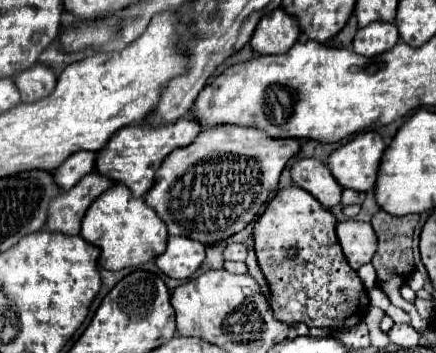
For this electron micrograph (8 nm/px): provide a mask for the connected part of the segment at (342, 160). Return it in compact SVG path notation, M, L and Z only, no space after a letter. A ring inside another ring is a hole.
M363 132L341 148L333 150L327 166L343 188L369 192L375 188L379 162L385 148L387 146L377 132Z

